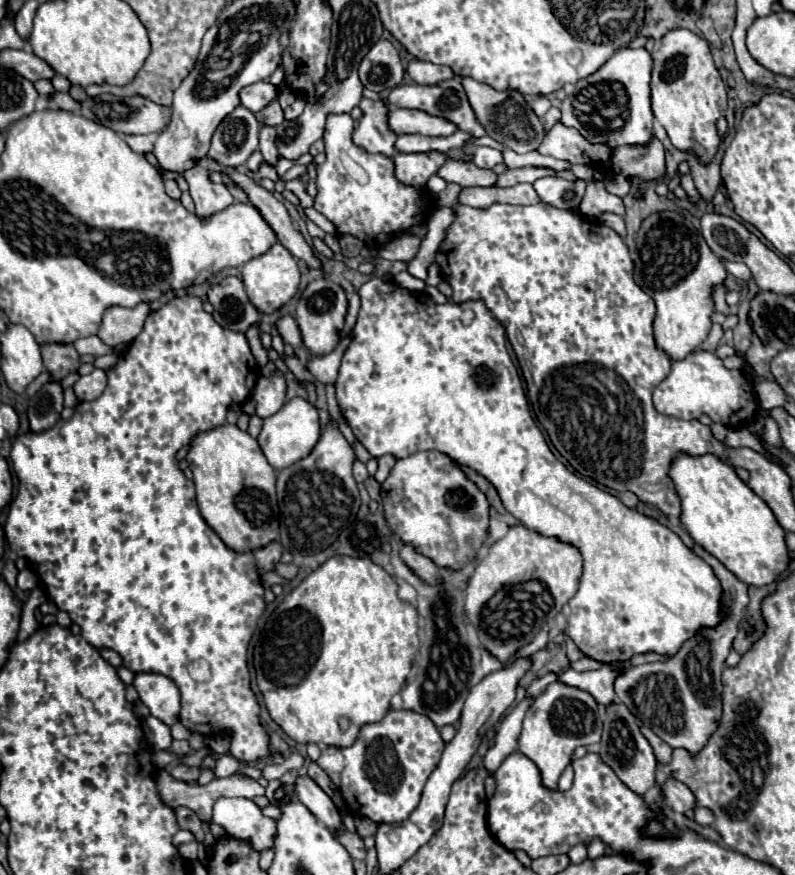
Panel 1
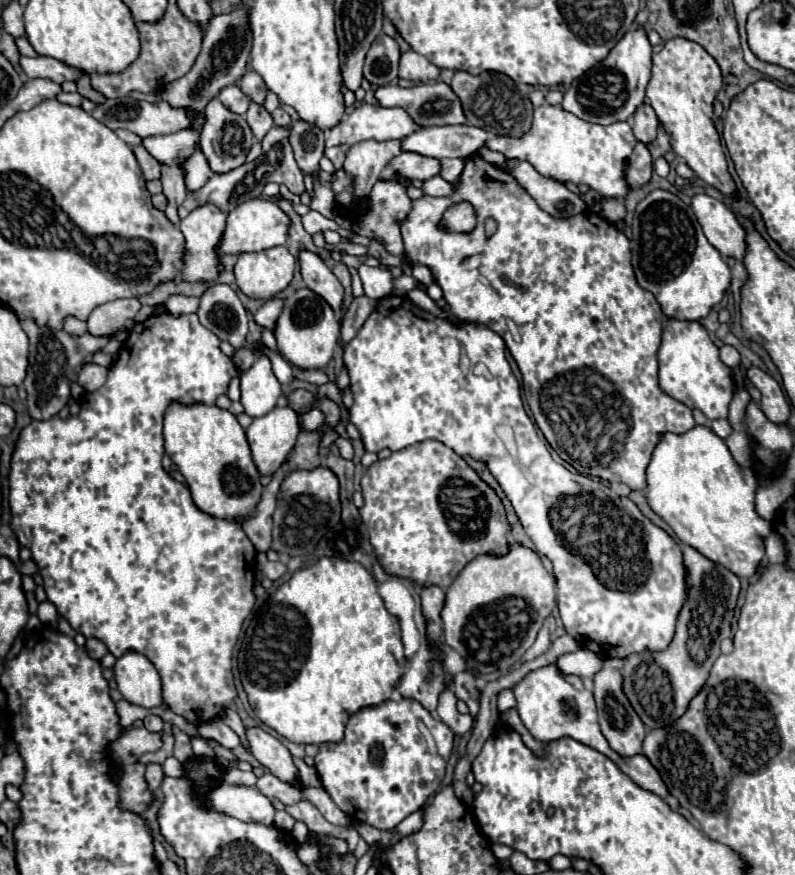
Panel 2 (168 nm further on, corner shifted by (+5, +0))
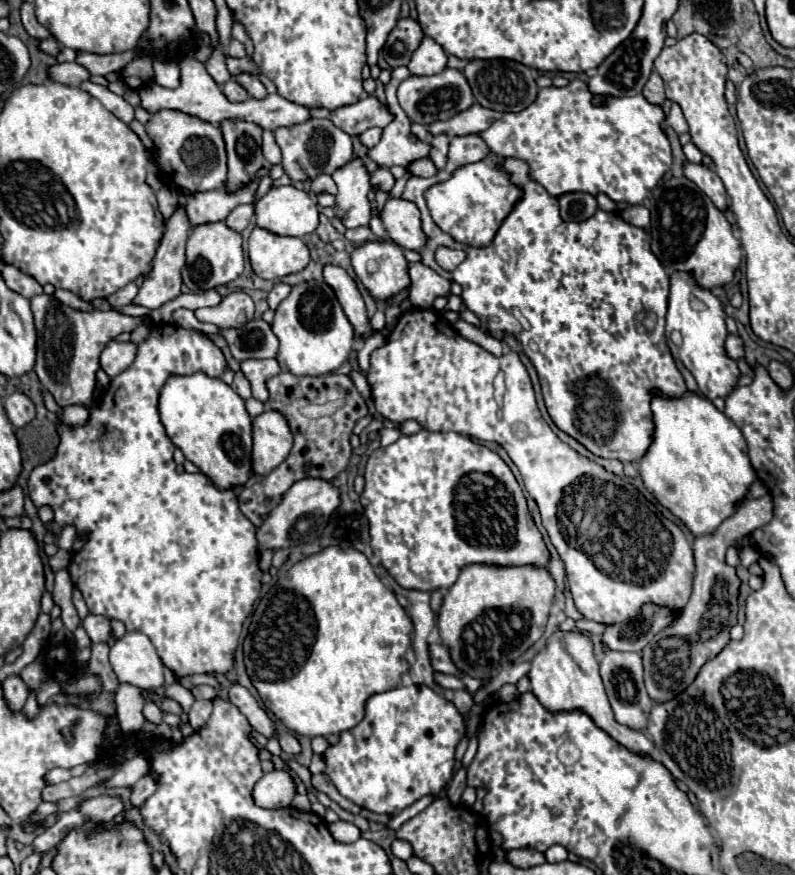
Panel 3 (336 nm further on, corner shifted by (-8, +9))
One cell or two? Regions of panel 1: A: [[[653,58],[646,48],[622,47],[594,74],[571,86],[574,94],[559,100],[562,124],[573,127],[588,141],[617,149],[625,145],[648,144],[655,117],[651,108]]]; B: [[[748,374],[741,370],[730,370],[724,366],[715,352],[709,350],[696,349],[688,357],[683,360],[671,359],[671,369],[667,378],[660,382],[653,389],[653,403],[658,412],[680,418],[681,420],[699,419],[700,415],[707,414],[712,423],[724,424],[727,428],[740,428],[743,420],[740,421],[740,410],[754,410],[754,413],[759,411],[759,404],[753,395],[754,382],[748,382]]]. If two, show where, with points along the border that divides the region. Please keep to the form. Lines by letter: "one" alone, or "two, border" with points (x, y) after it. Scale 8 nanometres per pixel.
A: one
B: one

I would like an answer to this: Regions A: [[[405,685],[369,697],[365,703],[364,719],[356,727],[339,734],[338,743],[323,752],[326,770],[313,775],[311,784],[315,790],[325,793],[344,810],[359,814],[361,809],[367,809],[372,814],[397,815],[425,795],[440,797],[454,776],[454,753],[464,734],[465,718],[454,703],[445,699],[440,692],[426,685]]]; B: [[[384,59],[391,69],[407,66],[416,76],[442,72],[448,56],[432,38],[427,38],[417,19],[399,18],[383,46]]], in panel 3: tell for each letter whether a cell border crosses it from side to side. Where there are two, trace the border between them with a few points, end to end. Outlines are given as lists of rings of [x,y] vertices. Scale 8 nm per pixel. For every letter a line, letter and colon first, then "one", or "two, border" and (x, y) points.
A: two, border (325, 771), (325, 774), (335, 788), (361, 808)
B: two, border (425, 36), (413, 51), (407, 66)

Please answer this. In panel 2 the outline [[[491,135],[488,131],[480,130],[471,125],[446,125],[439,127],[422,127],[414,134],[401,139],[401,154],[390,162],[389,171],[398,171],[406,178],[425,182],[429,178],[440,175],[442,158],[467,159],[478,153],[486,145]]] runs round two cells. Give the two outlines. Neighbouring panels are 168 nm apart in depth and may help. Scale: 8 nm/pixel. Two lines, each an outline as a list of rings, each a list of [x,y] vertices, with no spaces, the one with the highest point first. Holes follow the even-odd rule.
[[[434,125],[401,139],[401,151],[437,159],[467,159],[477,154],[490,137],[488,131],[471,125]]]
[[[401,151],[399,157],[390,162],[389,171],[398,171],[406,178],[425,182],[429,178],[440,175],[442,164],[440,159],[423,157],[417,153]]]

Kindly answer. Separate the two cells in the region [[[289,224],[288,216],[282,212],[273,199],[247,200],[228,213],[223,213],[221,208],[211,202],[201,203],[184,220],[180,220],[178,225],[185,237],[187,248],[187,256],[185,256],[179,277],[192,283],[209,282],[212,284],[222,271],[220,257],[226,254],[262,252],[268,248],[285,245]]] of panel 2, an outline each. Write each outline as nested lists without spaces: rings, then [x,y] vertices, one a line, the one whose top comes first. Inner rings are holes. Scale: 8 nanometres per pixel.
[[[254,199],[242,202],[235,209],[226,213],[223,234],[216,246],[218,257],[226,254],[243,254],[243,252],[262,252],[268,248],[285,245],[290,220],[285,212],[275,204],[273,199]]]
[[[211,202],[201,203],[200,206],[194,208],[185,219],[180,220],[179,227],[183,237],[185,237],[185,246],[187,248],[187,256],[181,267],[181,275],[179,277],[186,281],[209,282],[214,283],[217,275],[222,271],[220,265],[220,257],[216,254],[216,246],[223,234],[226,223],[226,213],[221,208]]]

